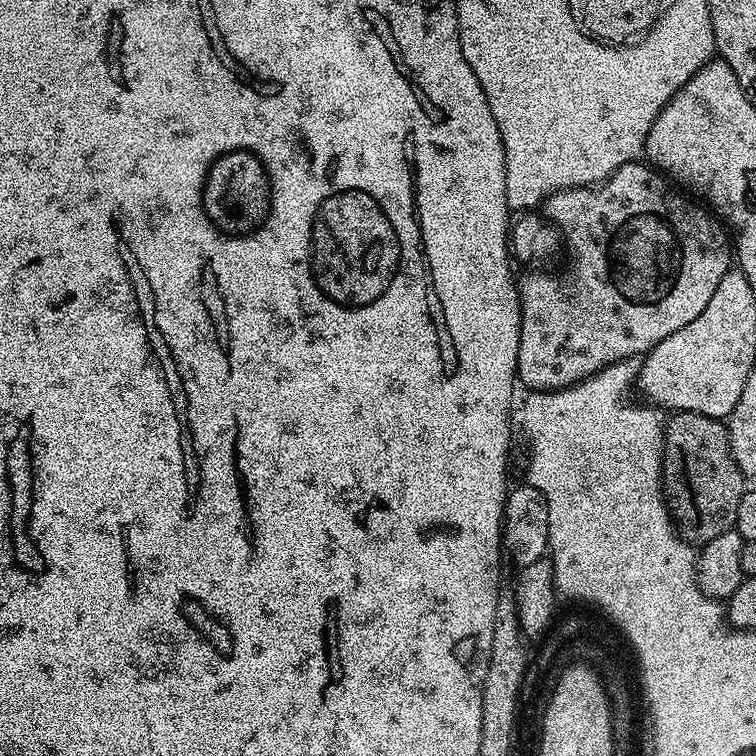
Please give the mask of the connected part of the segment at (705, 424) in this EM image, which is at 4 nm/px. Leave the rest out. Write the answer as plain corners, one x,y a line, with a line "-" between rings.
676,412
667,421
664,447
676,448
680,464
684,467
684,484
692,504
684,504
684,492
680,488
668,488
666,499
673,521
678,522
678,531
689,544
703,546
710,538
726,534
736,527
738,502
746,491
744,471
734,462
730,450
728,425
715,416
703,416
697,412

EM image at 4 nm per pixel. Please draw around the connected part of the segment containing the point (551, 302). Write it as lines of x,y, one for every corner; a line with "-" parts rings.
633,162
622,165
603,184
564,188
560,192
552,193
543,201
543,215
556,225
562,237
563,247
565,249
568,247
568,269
561,276
551,276
548,272
538,272
542,270
532,270
529,271
532,272
529,276
519,277
520,341
516,374
521,385
525,384
532,392
557,392
559,388
578,384
581,380
593,376
595,372
601,372
603,368
617,364
619,360
643,357
658,342
662,342
662,338
670,338
674,330
682,330
682,326
694,322
694,318
698,318
698,314
706,310
714,290
718,290
718,282
722,282
722,274
726,274
729,268
733,267
734,248
730,243
729,233
715,219
712,221
698,205
691,204
684,196
679,196
684,195
679,191
668,192
668,187
669,181
659,171
653,170
647,163

